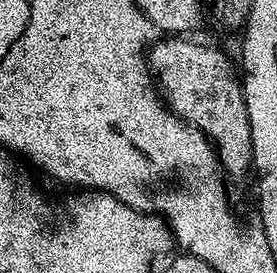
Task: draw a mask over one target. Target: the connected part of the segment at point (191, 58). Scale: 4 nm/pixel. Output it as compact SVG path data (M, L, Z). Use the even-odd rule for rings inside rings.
M179 35L165 38L169 40L158 39L148 49L149 71L158 85L163 80L173 84L173 92L177 92L177 104L181 104L185 112L193 112L193 116L197 116L197 120L201 120L201 124L205 124L205 128L217 136L217 144L221 144L221 156L225 156L225 164L229 164L229 172L241 172L241 168L245 168L245 160L249 160L249 153L253 151L253 127L249 125L245 94L241 90L234 61L232 64L219 49L209 44L196 44Z

